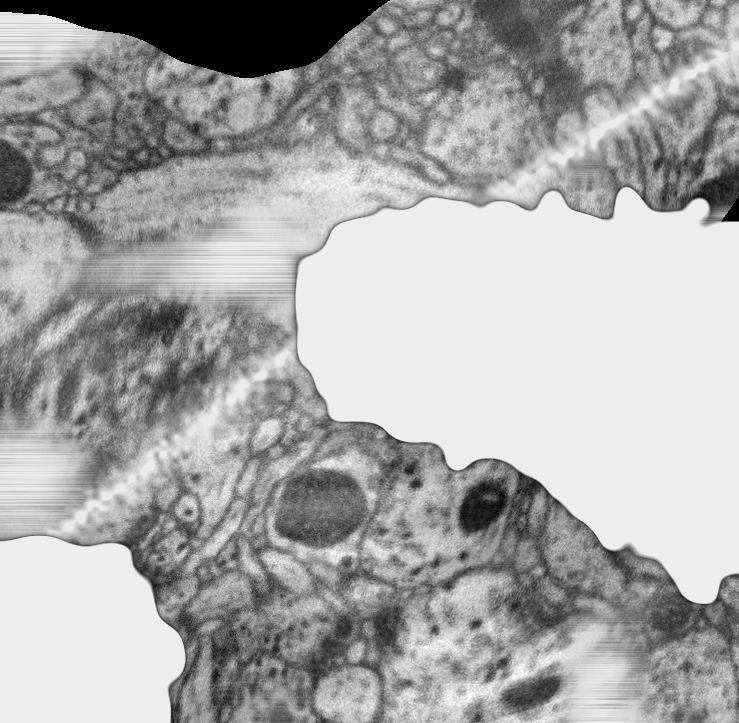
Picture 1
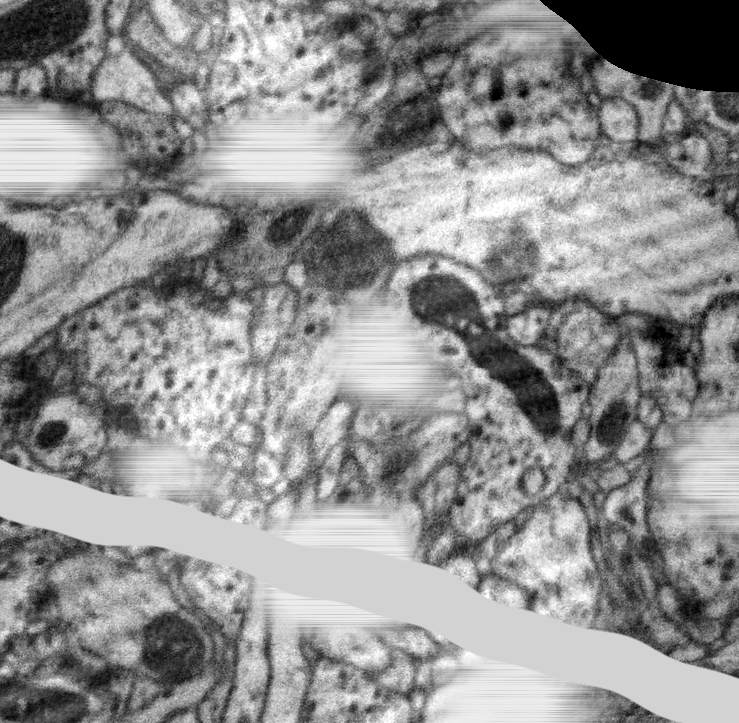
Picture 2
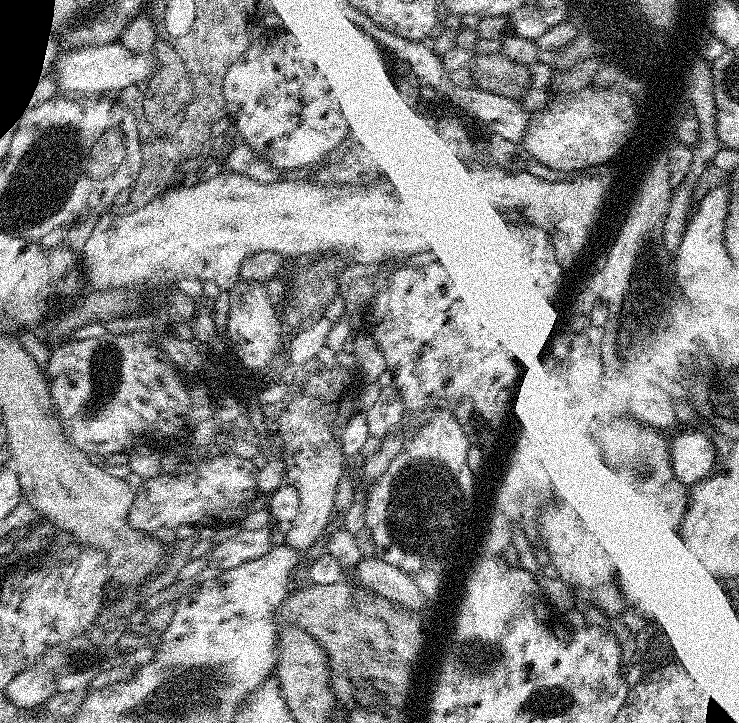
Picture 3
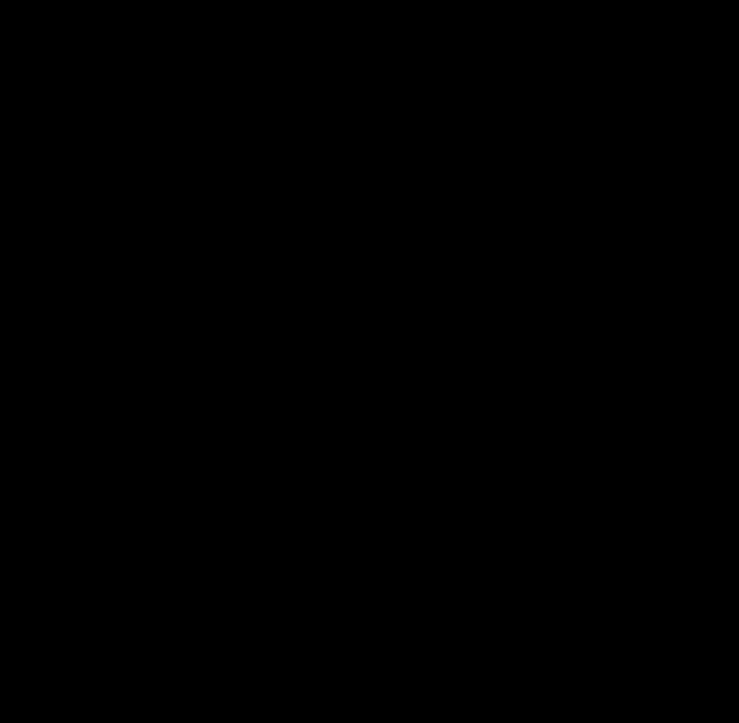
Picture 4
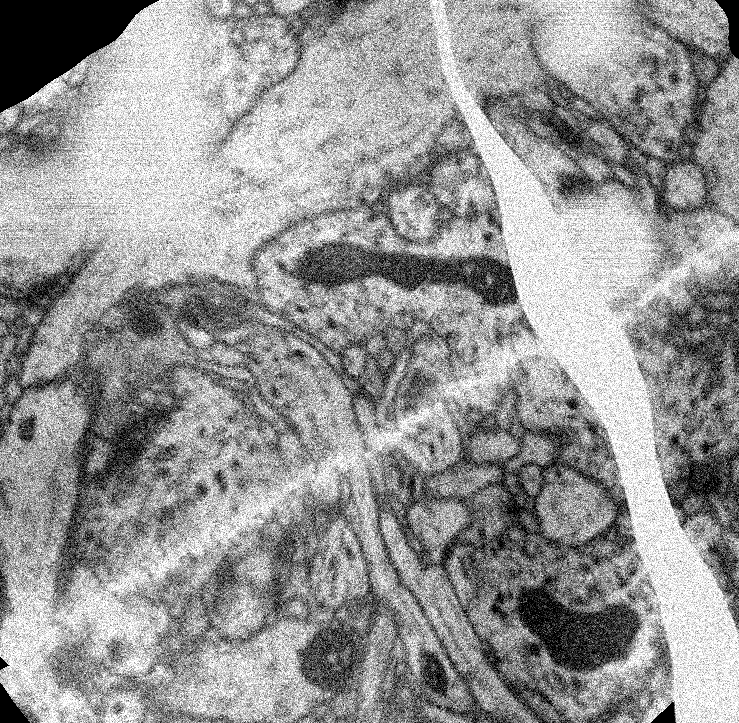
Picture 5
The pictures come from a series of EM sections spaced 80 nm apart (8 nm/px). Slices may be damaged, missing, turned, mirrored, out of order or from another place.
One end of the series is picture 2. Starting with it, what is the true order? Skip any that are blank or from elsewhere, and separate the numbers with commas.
2, 5, 1, 3

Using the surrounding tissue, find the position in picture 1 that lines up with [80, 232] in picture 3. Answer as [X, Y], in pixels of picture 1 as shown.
[54, 207]

